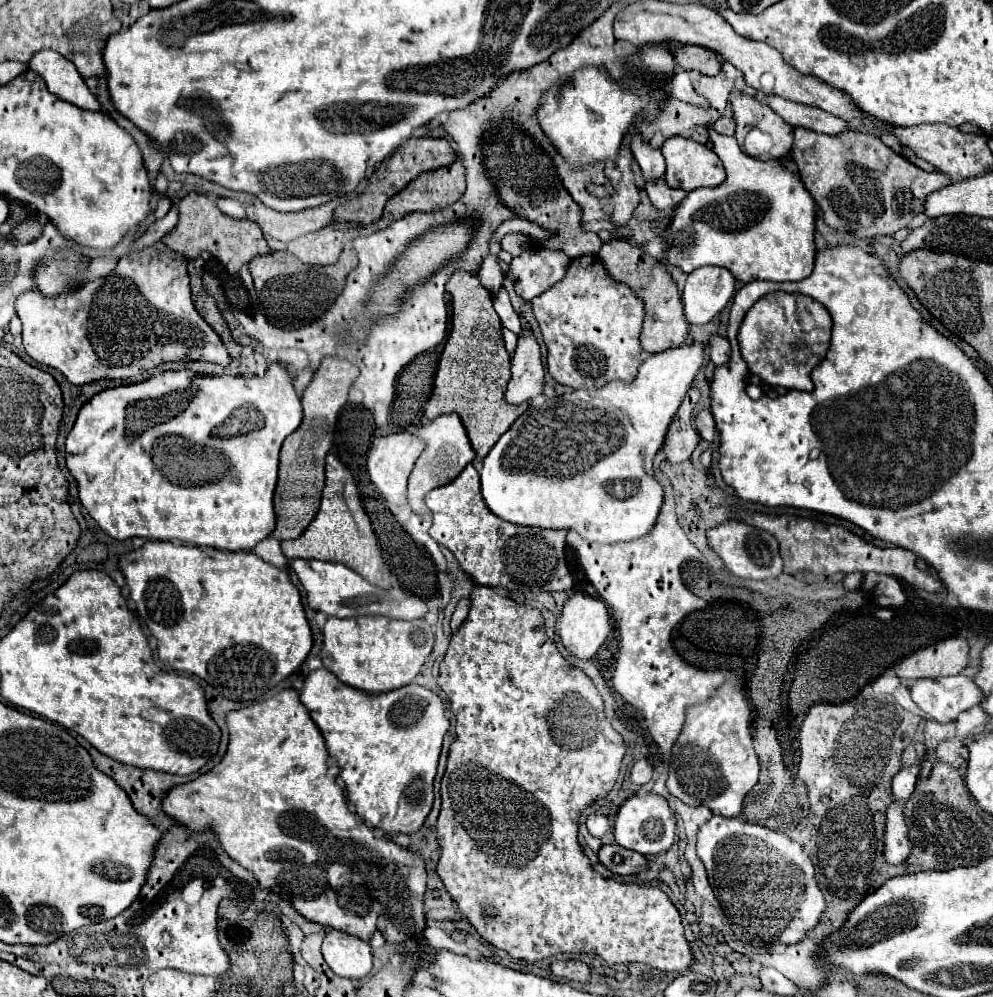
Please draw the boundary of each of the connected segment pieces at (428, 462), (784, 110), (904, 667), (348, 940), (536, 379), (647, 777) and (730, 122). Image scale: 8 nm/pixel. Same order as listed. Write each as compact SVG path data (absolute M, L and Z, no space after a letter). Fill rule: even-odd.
M455 413L453 415L439 415L437 419L425 423L417 431L417 435L419 435L419 439L425 441L425 449L409 475L409 505L417 515L431 517L431 511L425 505L425 495L435 487L451 483L465 469L465 465L469 465L475 459L475 451L467 439L467 433L465 433L461 419Z
M777 95L763 97L763 103L769 105L791 127L805 127L817 133L827 133L827 135L839 135L851 129L849 123L845 123L843 119L835 115L819 111L819 107L809 107L809 105L801 105L795 101L787 101Z
M949 637L939 643L933 643L931 647L925 647L923 651L917 651L915 655L909 655L901 663L893 667L897 677L901 681L911 681L911 679L935 679L935 677L945 677L945 675L959 675L965 667L969 665L969 645L963 637Z
M331 929L325 935L323 957L325 957L325 961L327 961L327 965L331 967L333 973L347 977L347 979L363 979L371 971L371 945L361 941L361 939L355 939L353 935L347 935L343 931Z
M523 331L511 359L511 379L505 391L505 401L511 405L521 405L535 399L543 393L543 379L545 371L535 335L531 331Z
M645 759L637 761L633 765L633 769L631 769L631 781L637 783L637 785L645 785L645 783L651 781L651 773L653 773L653 769L651 769L651 765Z
M721 117L713 123L713 129L721 135L733 135L735 133L735 119L731 117Z

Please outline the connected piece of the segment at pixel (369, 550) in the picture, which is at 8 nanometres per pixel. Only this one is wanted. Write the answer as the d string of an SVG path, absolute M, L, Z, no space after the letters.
M327 455L327 467L325 467L325 489L321 507L315 515L315 519L309 523L303 535L299 535L293 541L281 541L283 555L287 559L323 559L323 561L337 561L347 565L349 569L357 571L361 577L365 577L369 583L381 589L391 587L391 573L381 557L377 537L371 529L371 521L361 505L359 491L355 485L355 479L351 471L335 457Z

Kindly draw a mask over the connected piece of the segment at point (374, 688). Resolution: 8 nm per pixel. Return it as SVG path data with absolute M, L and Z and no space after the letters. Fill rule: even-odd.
M361 615L351 619L327 617L323 627L323 667L363 693L387 693L409 685L433 649L433 631L425 619L401 621L385 615Z

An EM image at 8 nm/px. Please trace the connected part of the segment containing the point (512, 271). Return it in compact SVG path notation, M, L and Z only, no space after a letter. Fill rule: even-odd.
M529 249L513 257L505 277L523 301L531 301L563 279L569 261L571 259L561 251Z

